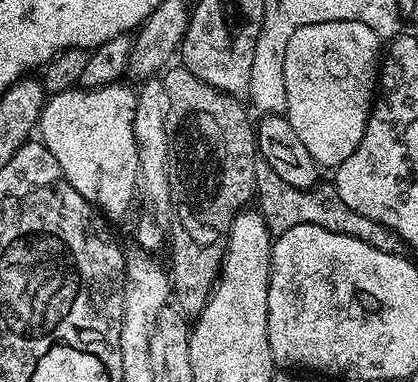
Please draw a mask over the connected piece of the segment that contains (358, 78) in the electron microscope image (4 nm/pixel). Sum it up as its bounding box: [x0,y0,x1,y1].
[283,20,383,168]

